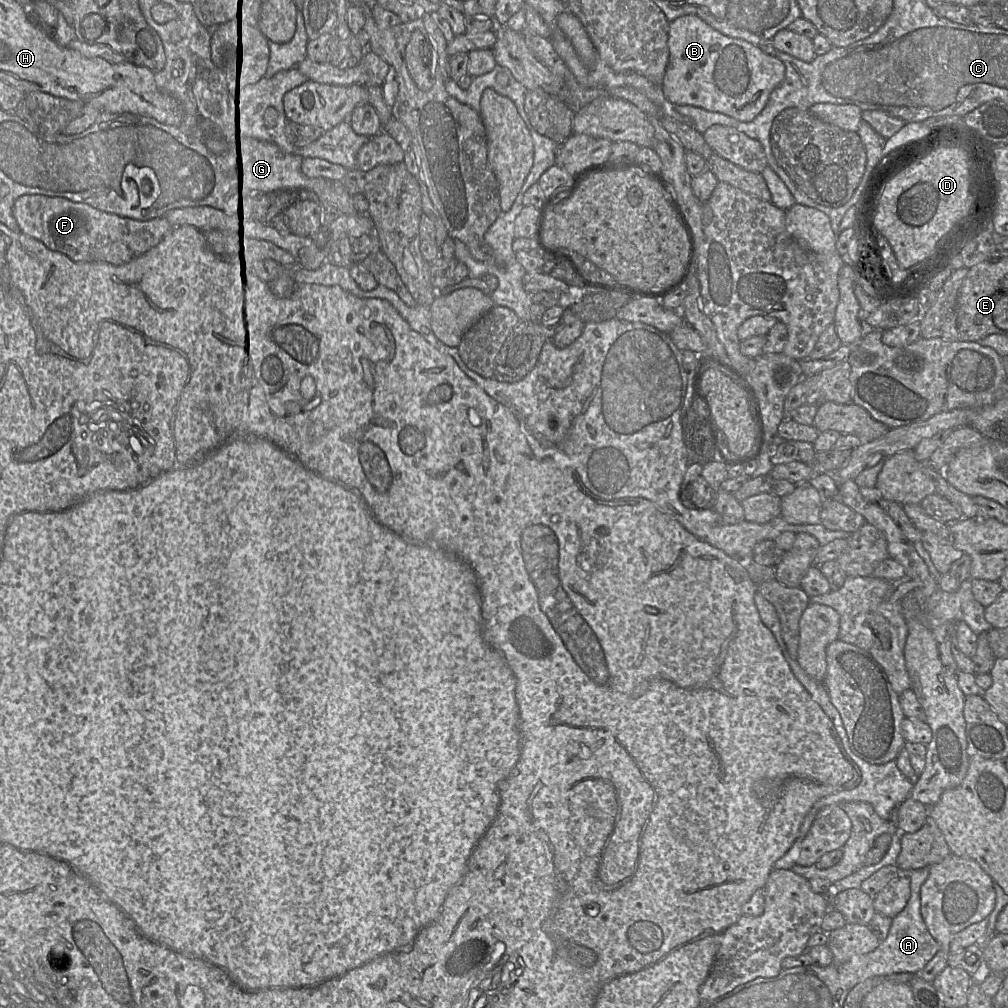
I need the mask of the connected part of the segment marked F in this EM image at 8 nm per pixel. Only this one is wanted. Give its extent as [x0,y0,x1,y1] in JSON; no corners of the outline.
[13,194,173,264]

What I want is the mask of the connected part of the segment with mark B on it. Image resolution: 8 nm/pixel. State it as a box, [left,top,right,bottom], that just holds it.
[662,15,786,122]

